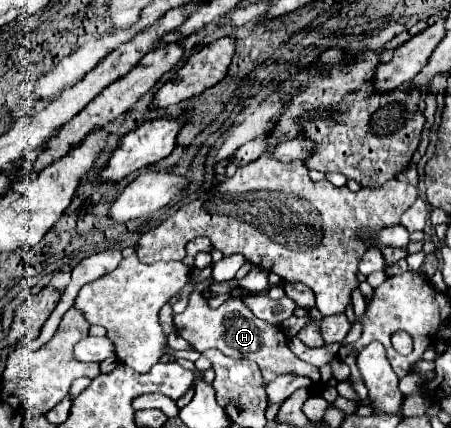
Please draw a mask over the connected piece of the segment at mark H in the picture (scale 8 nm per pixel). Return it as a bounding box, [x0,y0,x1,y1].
[172,292,320,382]

